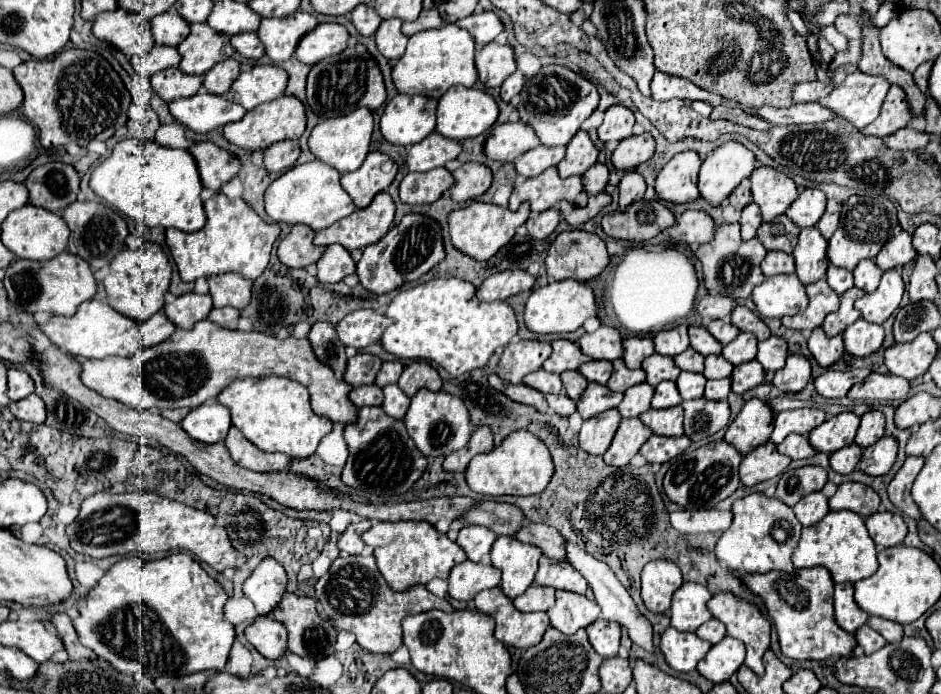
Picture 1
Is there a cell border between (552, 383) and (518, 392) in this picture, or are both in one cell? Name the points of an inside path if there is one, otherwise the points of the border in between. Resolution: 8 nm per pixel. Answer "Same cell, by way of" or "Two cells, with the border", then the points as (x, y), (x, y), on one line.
Two cells, with the border (523, 381), (524, 385), (531, 386), (531, 388), (535, 389), (538, 393), (545, 394)

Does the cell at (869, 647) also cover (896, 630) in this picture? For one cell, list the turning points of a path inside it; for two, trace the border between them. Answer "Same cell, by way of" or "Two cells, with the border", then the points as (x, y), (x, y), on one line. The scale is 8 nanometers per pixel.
Two cells, with the border (868, 623), (869, 626), (871, 626), (873, 630), (876, 630), (888, 643)

